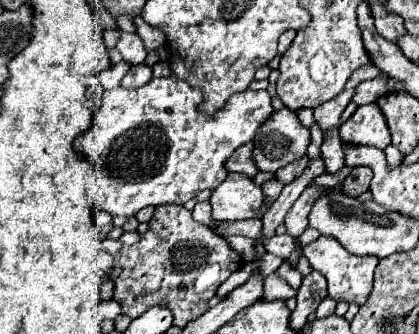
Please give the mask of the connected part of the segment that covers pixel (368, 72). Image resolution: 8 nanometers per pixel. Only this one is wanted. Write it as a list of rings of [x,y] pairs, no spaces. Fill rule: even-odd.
[[[365,65],[365,67],[359,67],[355,73],[351,73],[351,77],[349,77],[349,81],[347,81],[345,89],[353,89],[353,87],[357,87],[357,85],[359,85],[359,83],[363,83],[363,81],[375,79],[377,75],[379,75],[379,69],[375,69],[373,65]]]

